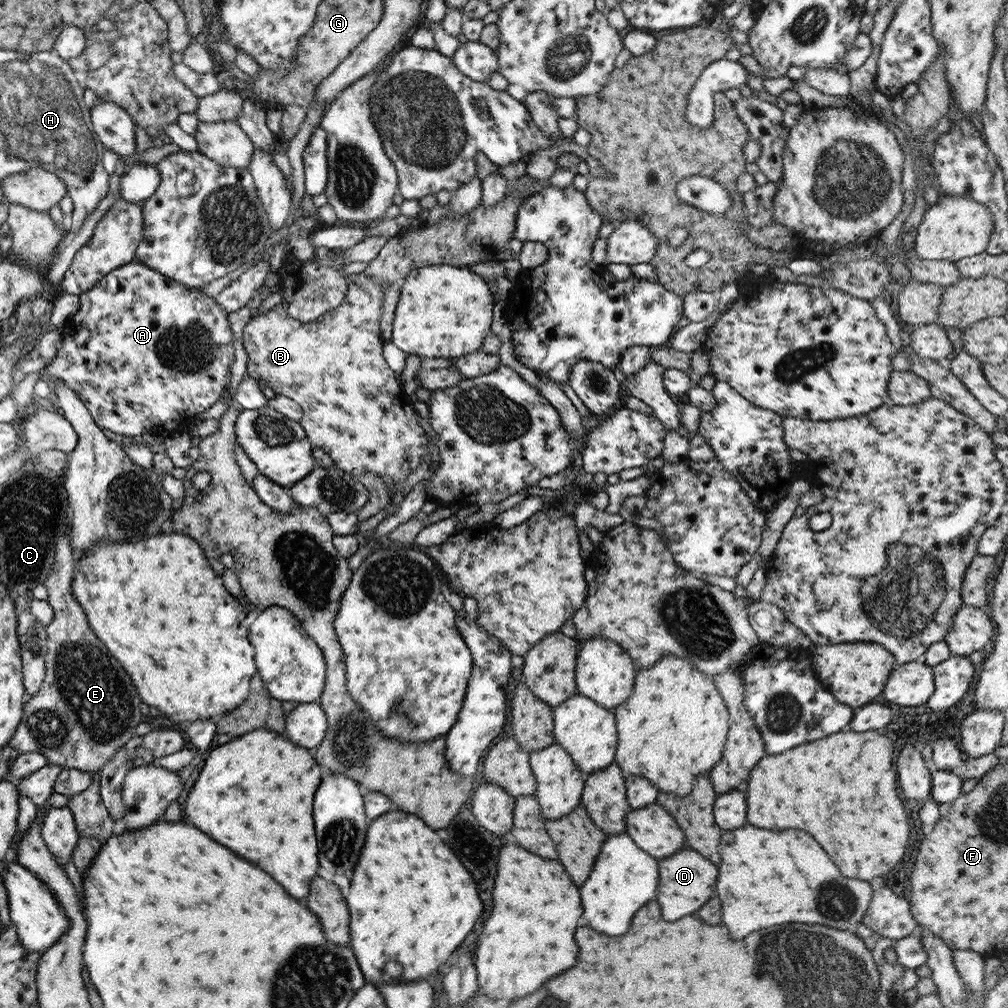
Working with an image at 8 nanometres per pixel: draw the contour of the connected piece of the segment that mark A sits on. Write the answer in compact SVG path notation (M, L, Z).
M132 261L124 266L119 266L116 270L111 270L103 278L99 278L99 281L92 288L78 295L78 302L79 309L75 311L75 314L68 321L65 344L57 349L51 363L36 373L39 379L51 382L54 382L55 378L61 379L77 395L77 399L83 403L85 409L89 411L93 422L99 428L105 428L105 430L110 430L115 434L123 434L130 437L139 436L143 432L147 432L167 438L180 434L197 415L208 410L217 400L220 400L221 390L225 386L225 374L229 372L235 358L232 343L234 334L229 330L227 313L215 304L214 298L205 296L197 289L187 289L155 270Z

